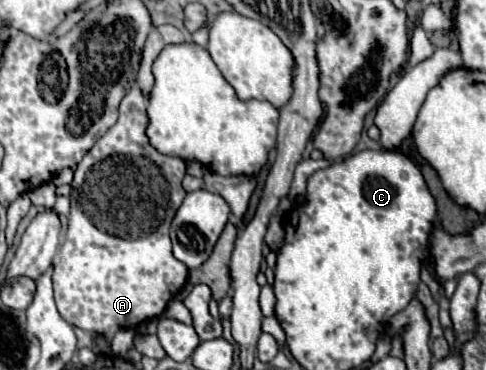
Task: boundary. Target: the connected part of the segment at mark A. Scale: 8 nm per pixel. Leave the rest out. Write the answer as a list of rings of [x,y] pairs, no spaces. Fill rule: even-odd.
[[[131,87],[119,103],[117,123],[87,151],[75,169],[71,183],[71,213],[65,243],[53,263],[55,303],[61,317],[93,335],[105,335],[109,341],[119,327],[139,327],[163,313],[165,305],[187,283],[189,269],[171,253],[169,227],[177,207],[185,197],[181,185],[185,177],[185,161],[155,151],[145,135],[147,97],[139,87]]]

